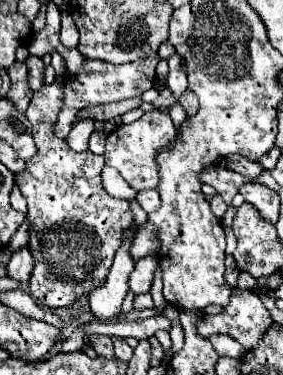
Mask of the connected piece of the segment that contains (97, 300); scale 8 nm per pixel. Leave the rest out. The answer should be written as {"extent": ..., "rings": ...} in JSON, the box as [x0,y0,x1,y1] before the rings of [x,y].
{"extent":[89,223,137,321],"rings":[[[133,223],[129,229],[123,231],[123,243],[115,253],[115,261],[113,267],[107,275],[105,285],[101,285],[99,289],[93,289],[89,293],[89,313],[97,319],[97,321],[109,321],[109,319],[119,319],[121,315],[121,305],[129,293],[129,275],[135,269],[135,261],[129,253],[135,233],[137,233],[137,225]]]}

